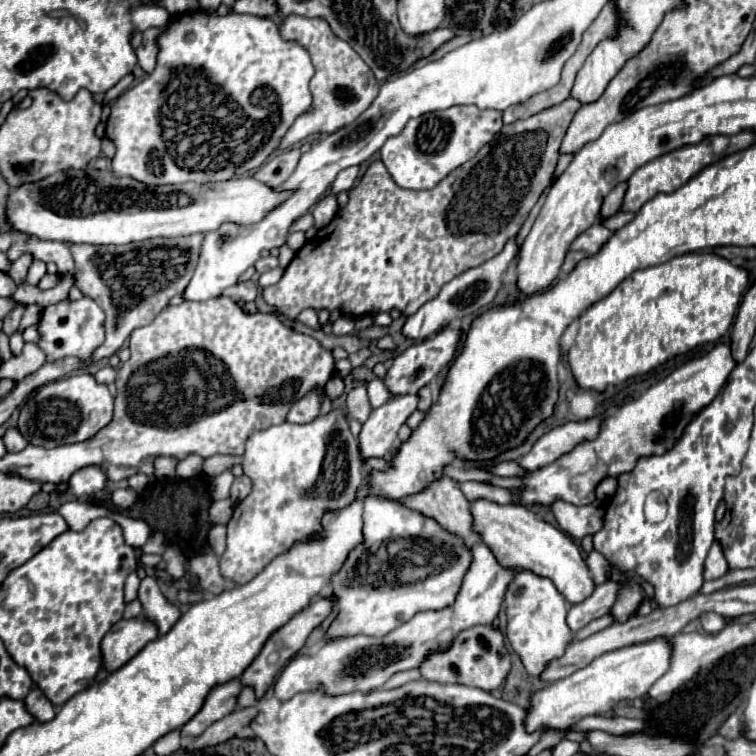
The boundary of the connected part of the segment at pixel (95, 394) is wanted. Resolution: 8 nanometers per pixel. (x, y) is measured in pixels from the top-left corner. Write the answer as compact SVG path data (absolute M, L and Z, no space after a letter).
M73 374L63 380L55 380L37 388L19 412L17 430L21 436L35 446L55 448L59 444L83 442L95 436L113 416L113 398L105 384L97 384L91 374Z

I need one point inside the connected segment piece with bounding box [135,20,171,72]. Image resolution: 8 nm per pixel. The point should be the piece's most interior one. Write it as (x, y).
(147, 52)

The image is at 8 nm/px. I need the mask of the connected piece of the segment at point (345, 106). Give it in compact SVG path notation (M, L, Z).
M291 14L281 22L279 32L281 32L283 40L301 44L309 52L311 62L315 66L315 76L311 80L313 102L311 102L309 112L299 116L293 122L293 126L289 128L289 132L283 136L279 150L287 150L311 134L317 134L317 132L331 134L331 132L337 132L339 128L351 124L375 100L375 96L379 94L379 84L377 84L371 68L361 60L361 56L345 40L335 36L325 20Z

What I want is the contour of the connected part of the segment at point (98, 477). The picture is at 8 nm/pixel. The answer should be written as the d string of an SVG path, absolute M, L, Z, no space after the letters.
M87 466L77 470L69 480L67 480L67 492L73 494L75 498L85 498L101 492L105 488L107 474L101 468Z

